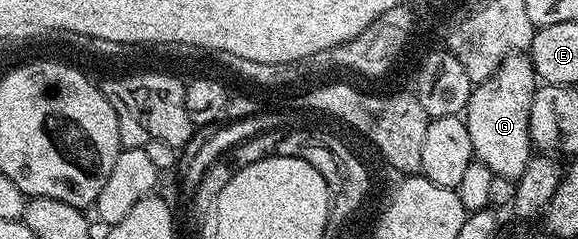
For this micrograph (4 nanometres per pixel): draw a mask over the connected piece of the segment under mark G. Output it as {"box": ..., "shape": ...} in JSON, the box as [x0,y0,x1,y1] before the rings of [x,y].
{"box":[463,53,538,177],"shape":[[[513,53],[496,68],[490,79],[479,82],[472,90],[463,119],[470,131],[473,158],[490,167],[493,177],[520,177],[522,171],[526,171],[526,163],[534,156],[530,135],[530,103],[534,103],[537,88],[538,78],[531,60],[524,53]]]}

